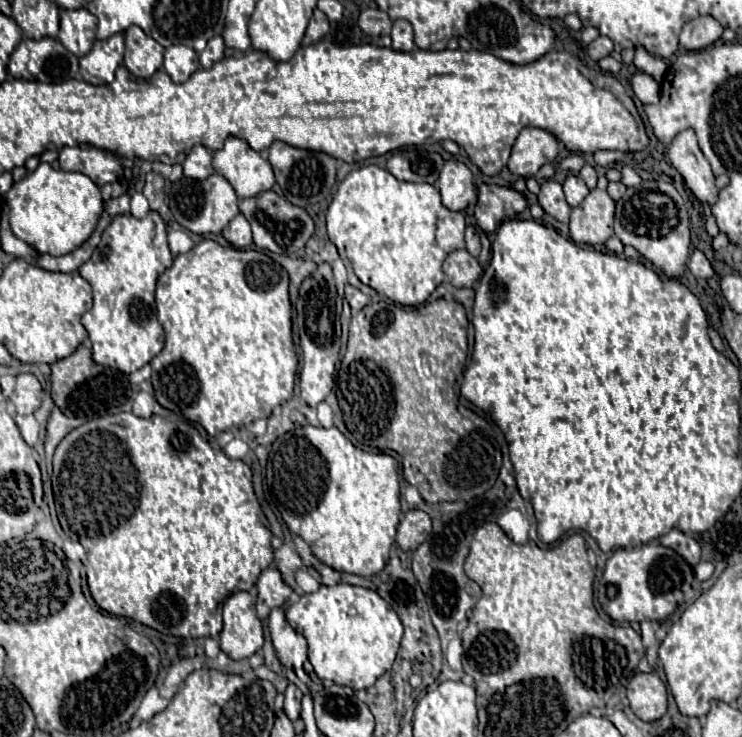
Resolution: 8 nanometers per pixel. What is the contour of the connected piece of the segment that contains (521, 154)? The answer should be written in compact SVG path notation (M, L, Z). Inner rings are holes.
M525 127L511 151L509 171L521 177L535 175L541 165L555 161L559 153L559 141L553 133L539 127Z

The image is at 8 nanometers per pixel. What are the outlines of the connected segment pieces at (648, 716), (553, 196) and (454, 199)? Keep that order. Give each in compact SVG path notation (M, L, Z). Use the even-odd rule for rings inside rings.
M637 673L627 685L627 699L643 721L655 721L667 711L667 689L657 673Z
M549 179L541 185L541 193L539 193L539 205L545 209L545 213L549 213L551 217L555 217L561 223L569 223L569 213L571 207L565 201L563 189L557 181Z
M445 161L439 175L441 201L451 211L465 211L473 199L477 199L477 189L473 183L473 173L463 161Z

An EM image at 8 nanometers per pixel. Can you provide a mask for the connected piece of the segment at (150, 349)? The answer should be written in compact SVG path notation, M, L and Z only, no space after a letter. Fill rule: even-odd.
M149 211L143 219L135 219L129 213L111 219L91 259L79 269L81 277L93 287L93 307L81 321L93 343L95 363L129 375L163 349L165 331L157 321L155 283L171 263L173 255L167 245L165 223L157 211Z

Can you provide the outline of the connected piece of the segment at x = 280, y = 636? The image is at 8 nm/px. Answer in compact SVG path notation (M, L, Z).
M275 607L269 613L269 631L281 663L285 667L301 669L307 661L307 641L285 621L283 607Z

